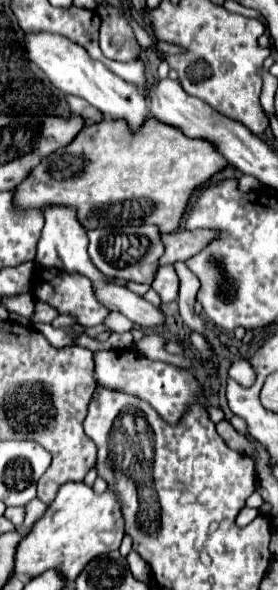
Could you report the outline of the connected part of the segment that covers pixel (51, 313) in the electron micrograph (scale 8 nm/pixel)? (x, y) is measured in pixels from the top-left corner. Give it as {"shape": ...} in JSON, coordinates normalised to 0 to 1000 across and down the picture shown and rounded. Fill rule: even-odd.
{"shape":[[[129,512],[112,547],[119,551],[137,546],[180,549],[201,536],[209,536],[209,529],[201,529],[187,519],[165,519],[155,512]]]}

